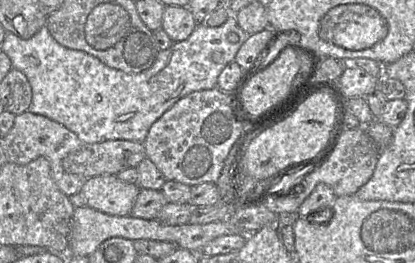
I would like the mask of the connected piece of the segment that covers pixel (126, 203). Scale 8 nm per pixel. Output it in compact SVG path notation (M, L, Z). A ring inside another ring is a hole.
M104 174L88 178L80 193L90 208L112 216L129 216L140 190L138 185L123 182L116 175Z

